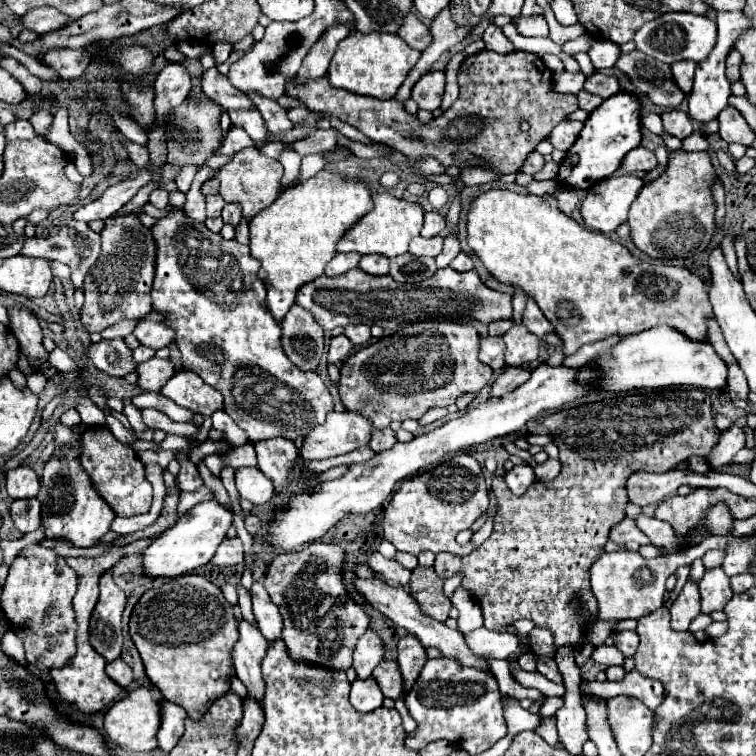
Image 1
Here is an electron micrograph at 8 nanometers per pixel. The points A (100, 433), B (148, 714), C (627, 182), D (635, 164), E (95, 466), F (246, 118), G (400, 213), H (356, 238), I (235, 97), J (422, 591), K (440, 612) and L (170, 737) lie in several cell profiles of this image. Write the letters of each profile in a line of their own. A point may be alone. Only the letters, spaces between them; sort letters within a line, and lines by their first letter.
A E
B
C
D
F
G H
I
J K
L

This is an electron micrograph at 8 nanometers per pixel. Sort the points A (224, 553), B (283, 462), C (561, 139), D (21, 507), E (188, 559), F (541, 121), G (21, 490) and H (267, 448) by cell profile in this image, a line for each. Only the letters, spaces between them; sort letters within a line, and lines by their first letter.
A
B H
C
D
E
F
G

